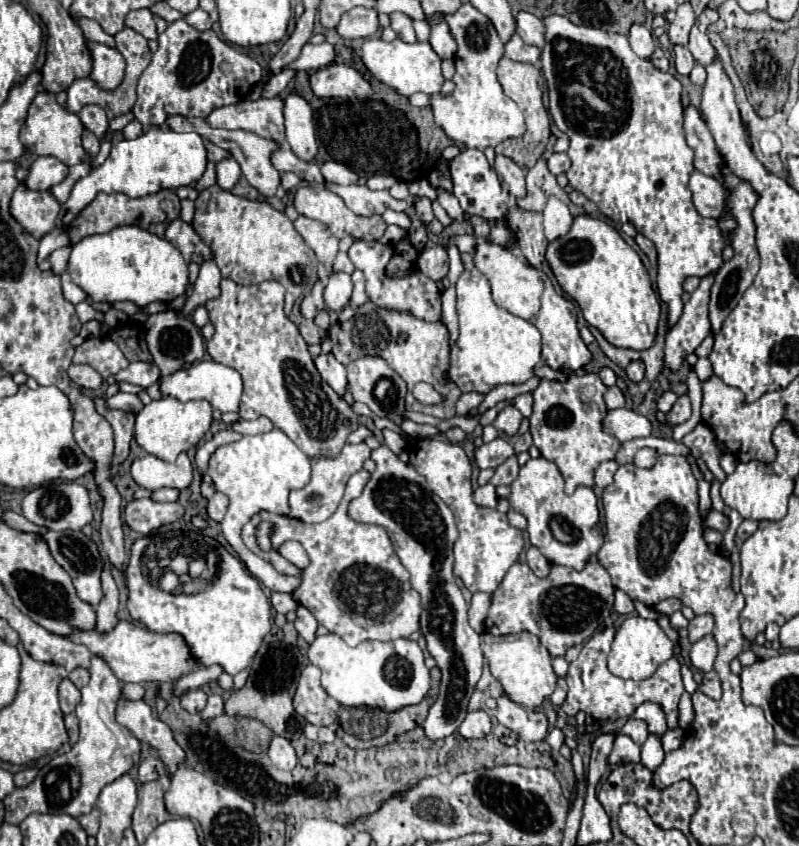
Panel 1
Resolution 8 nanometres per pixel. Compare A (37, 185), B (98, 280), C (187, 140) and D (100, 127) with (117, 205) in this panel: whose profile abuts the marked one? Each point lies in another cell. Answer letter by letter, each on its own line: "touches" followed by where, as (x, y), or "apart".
A: apart
B: touches (119, 226)
C: touches (116, 193)
D: apart

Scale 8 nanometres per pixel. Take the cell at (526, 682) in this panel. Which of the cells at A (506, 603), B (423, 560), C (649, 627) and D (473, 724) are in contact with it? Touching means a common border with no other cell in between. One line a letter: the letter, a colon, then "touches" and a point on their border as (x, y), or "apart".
A: touches (539, 641)
B: touches (481, 650)
C: apart
D: apart

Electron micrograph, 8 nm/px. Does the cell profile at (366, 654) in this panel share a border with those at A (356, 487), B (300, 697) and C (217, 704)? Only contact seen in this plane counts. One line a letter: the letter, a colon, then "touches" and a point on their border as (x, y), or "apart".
A: touches (365, 640)
B: touches (321, 684)
C: apart

